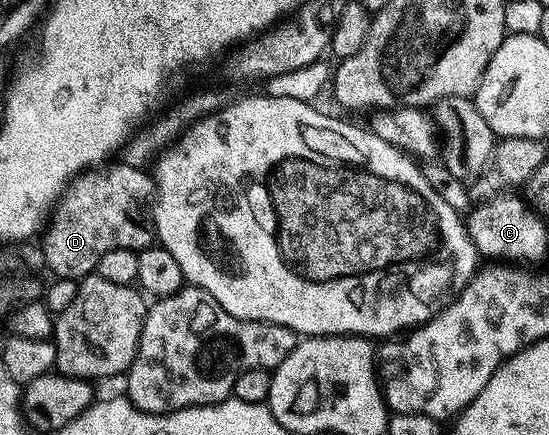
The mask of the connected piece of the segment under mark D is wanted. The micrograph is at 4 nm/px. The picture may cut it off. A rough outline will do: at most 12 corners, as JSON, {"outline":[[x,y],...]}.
{"outline":[[82,171],[44,227],[45,269],[81,280],[112,248],[155,245],[154,179]]}

